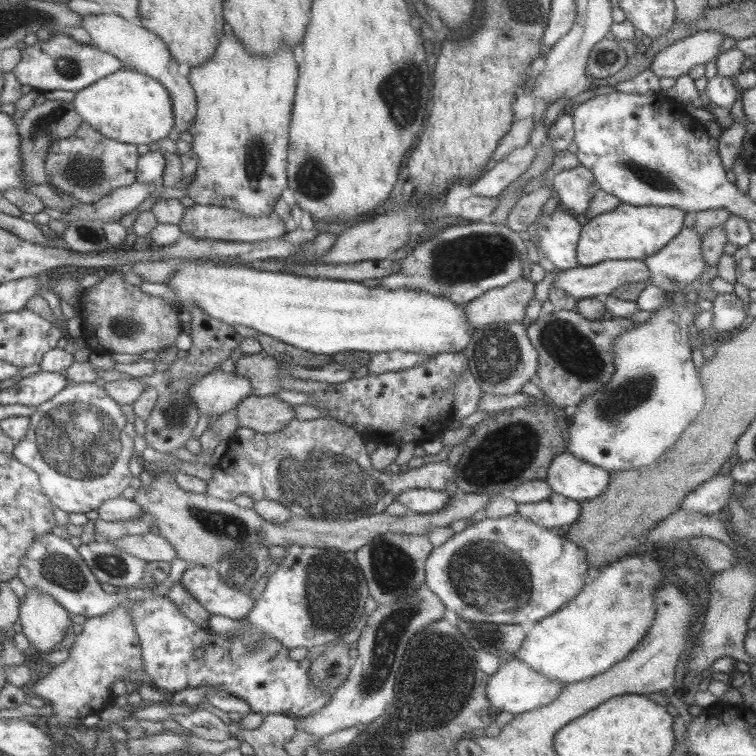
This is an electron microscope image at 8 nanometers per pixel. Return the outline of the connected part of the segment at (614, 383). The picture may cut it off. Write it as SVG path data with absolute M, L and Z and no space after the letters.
M675 304L674 307L661 307L655 314L651 316L647 321L637 324L633 330L628 330L614 338L613 346L613 376L609 379L607 385L602 386L599 390L590 394L584 402L575 406L575 408L569 410L569 423L567 430L567 452L573 454L574 457L581 459L582 461L589 462L590 465L598 466L603 470L638 470L641 467L651 465L653 462L663 454L666 448L673 446L674 442L679 438L679 435L683 432L683 429L697 416L697 413L701 410L705 397L703 389L699 384L699 377L697 376L697 370L691 361L691 351L689 349L687 336L687 326L689 322L693 320L691 311L683 305Z

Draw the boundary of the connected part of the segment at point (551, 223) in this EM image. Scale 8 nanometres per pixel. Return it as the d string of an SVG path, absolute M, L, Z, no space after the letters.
M558 204L550 215L544 216L542 215L542 210L540 210L539 215L535 218L535 222L538 225L536 230L537 235L539 235L538 248L541 250L542 257L549 260L554 268L558 268L561 271L575 268L577 266L575 250L577 242L579 242L579 234L581 234L581 218L571 214L571 212L563 209Z

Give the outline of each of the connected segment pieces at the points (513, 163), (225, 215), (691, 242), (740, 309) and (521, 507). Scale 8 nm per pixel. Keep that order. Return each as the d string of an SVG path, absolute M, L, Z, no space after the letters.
M529 142L523 147L515 148L511 150L502 161L489 166L488 170L484 174L480 174L476 180L471 181L467 188L470 188L473 195L497 197L506 186L509 186L514 180L517 180L517 178L528 169L528 166L533 162L535 155L536 150Z
M195 204L188 208L180 228L183 235L197 239L241 243L258 243L259 241L282 239L287 234L285 223L276 218L274 214L253 218L226 206L203 204Z
M691 227L681 228L661 250L643 262L650 272L648 282L672 294L699 280L706 268L699 236Z
M717 294L712 302L712 324L709 327L713 334L727 332L738 328L745 320L743 302L734 294Z
M555 493L542 502L516 504L519 516L536 522L547 530L554 530L556 526L566 528L575 522L579 511L579 502Z

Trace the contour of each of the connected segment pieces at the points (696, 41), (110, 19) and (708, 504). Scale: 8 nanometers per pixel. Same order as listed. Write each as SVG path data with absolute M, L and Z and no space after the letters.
M716 30L694 32L660 50L648 68L658 78L676 79L687 74L689 69L697 64L705 65L711 62L718 54L723 37L724 34Z
M110 11L83 16L82 28L91 36L93 46L114 54L124 62L125 66L148 74L166 86L174 102L176 130L178 132L190 130L198 113L197 93L190 77L179 74L180 62L173 58L168 44L158 34Z
M714 474L709 480L698 484L689 492L679 509L690 513L716 513L726 506L734 480L728 474Z

